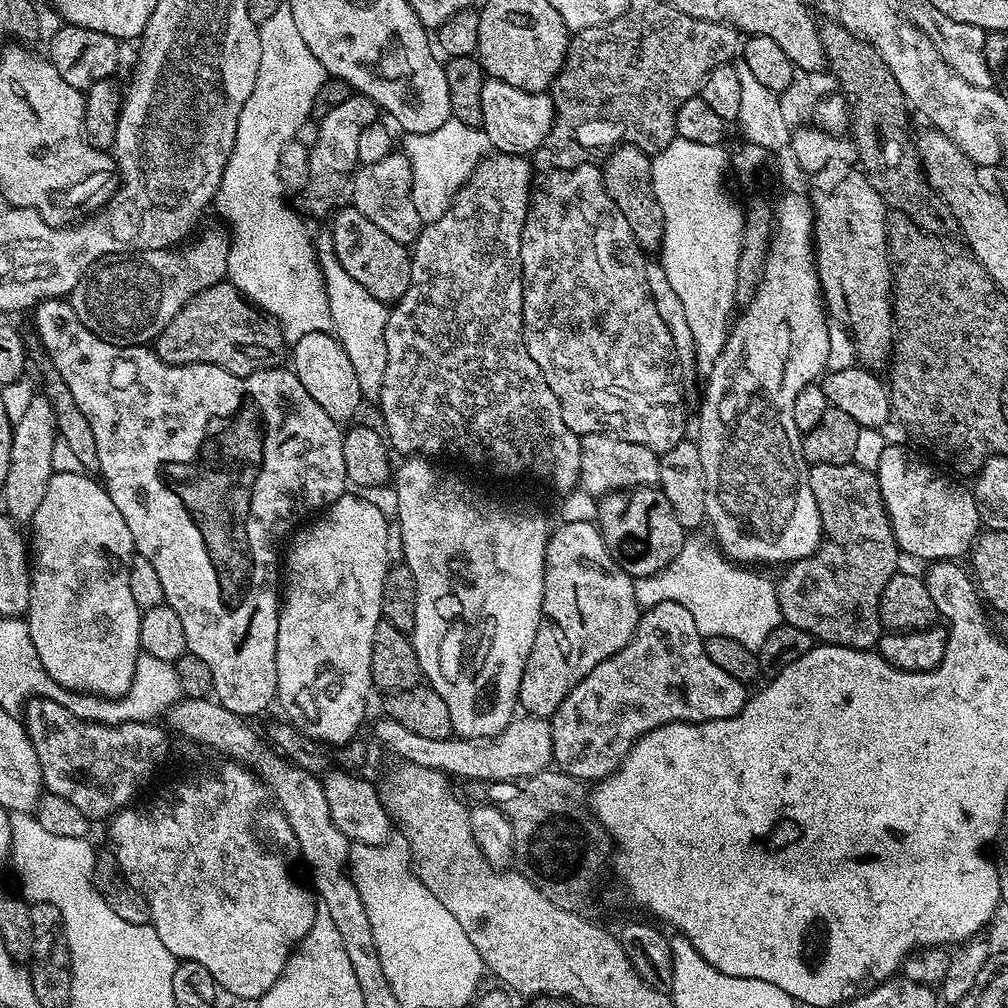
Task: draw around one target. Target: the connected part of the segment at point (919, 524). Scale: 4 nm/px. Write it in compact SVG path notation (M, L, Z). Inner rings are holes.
M888 442L875 473L882 490L884 509L901 553L927 562L956 562L961 559L959 556L967 557L971 553L972 545L982 531L980 511L977 499L969 489L967 492L962 485L943 476L939 467L936 468L907 452L902 445Z

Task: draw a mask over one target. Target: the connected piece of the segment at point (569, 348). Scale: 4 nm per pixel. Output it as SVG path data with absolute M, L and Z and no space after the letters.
M595 163L574 164L570 168L554 168L551 171L545 171L540 177L533 183L532 195L528 197L528 213L522 226L522 246L520 247L520 261L522 262L522 274L524 275L522 318L524 319L524 345L526 350L530 354L530 358L534 362L538 362L538 370L542 370L542 378L546 378L546 386L550 386L550 390L554 390L554 398L558 398L558 406L562 406L562 419L566 421L566 426L570 426L570 430L576 433L577 436L581 437L586 434L594 434L595 432L606 432L628 442L638 442L657 454L670 450L670 446L678 446L678 442L685 439L686 436L686 432L684 432L684 404L680 401L682 383L681 377L678 375L676 357L673 356L670 332L665 322L662 322L661 315L658 314L658 309L654 306L654 298L651 297L650 288L647 286L645 253L642 251L640 243L634 238L634 230L630 230L629 224L626 223L626 218L622 218L622 210L618 210L618 206L610 198L610 194L604 185L604 173Z

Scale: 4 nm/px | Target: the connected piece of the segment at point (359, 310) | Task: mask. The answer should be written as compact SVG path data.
M324 234L318 240L318 259L320 271L324 274L324 293L328 296L328 305L332 315L331 331L340 340L343 350L354 366L354 373L358 376L358 384L365 401L379 401L382 390L382 378L386 378L386 322L388 321L389 305L383 304L370 290L358 286L346 270L342 270L342 262L332 249L331 235Z

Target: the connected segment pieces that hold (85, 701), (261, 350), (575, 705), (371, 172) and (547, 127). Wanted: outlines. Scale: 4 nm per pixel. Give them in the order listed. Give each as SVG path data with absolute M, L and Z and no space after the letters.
M142 652L135 662L134 678L131 680L131 686L124 696L110 698L105 700L103 697L95 697L91 694L78 694L73 701L67 703L69 710L81 720L87 720L89 723L101 724L123 724L126 721L149 721L154 715L165 713L167 708L176 704L183 697L181 683L178 682L178 674L175 665L168 660L156 658L153 655Z
M221 282L192 296L156 335L154 350L167 364L209 364L235 376L283 365L284 330L279 320L261 312L230 282Z
M667 600L643 609L640 614L640 621L630 638L630 642L626 642L626 646L622 646L622 650L618 650L618 654L598 662L598 666L594 666L594 670L590 670L590 674L586 674L586 678L582 678L582 682L578 682L578 686L574 686L574 690L570 690L570 694L561 702L558 710L551 716L552 758L555 767L581 782L604 780L619 768L623 760L627 758L628 751L636 745L640 737L646 735L650 730L661 728L667 724L705 724L708 720L721 720L740 713L744 708L744 703L748 701L749 689L744 689L747 688L745 681L730 678L730 674L726 674L726 670L721 670L716 663L710 662L710 654L706 654L704 641L705 637L701 636L698 626L694 626L694 618L690 614L690 610L686 610L686 606L682 606L673 600Z
M393 150L386 158L382 158L382 162L357 167L350 180L351 188L351 207L357 208L363 216L370 218L370 222L374 222L374 226L390 234L394 242L402 242L405 246L415 245L422 221L418 218L418 210L414 210L410 158L403 151Z
M485 79L482 86L482 127L489 145L496 152L505 152L511 156L528 156L543 146L543 140L550 134L556 118L555 106L551 95L544 92L523 92L501 80Z

